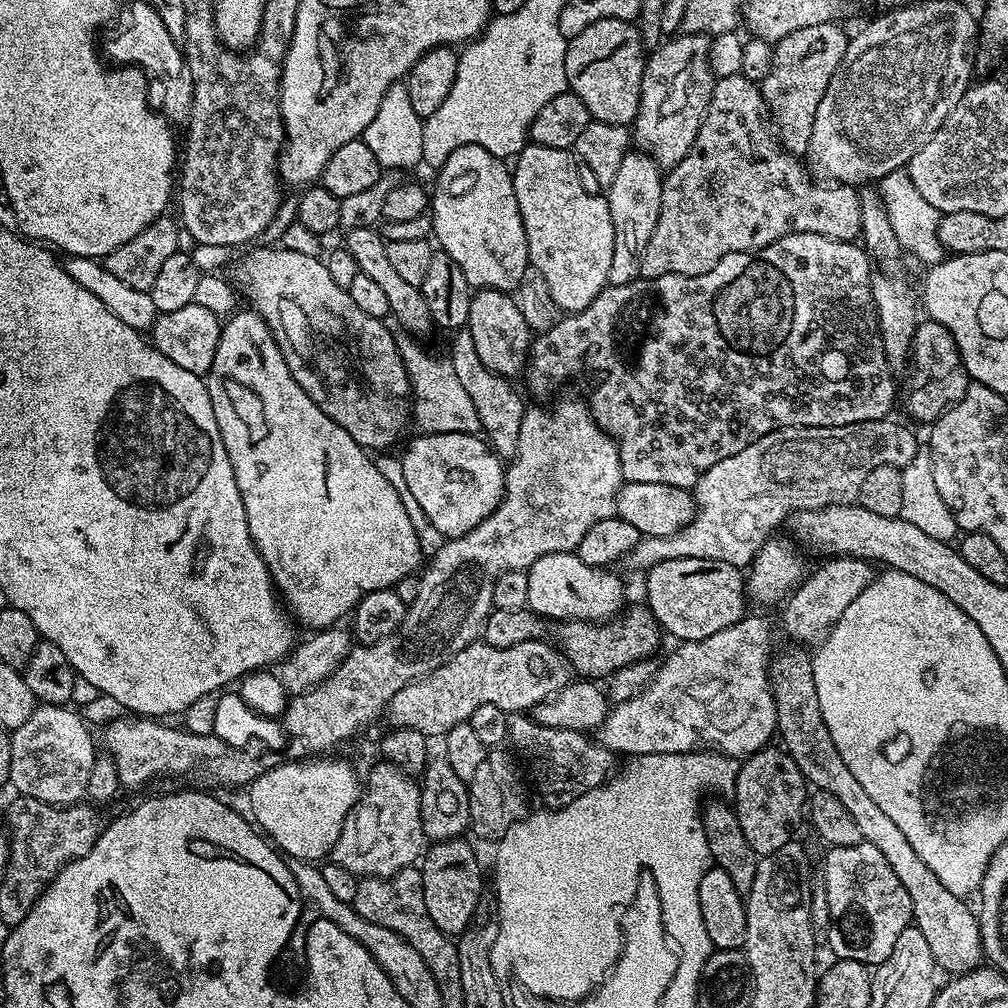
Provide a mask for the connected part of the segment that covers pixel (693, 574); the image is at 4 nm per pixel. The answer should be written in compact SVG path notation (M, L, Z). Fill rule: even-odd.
M674 558L658 562L647 569L648 581L644 592L648 595L646 606L665 633L677 636L677 641L701 640L734 626L746 615L746 576L730 562L706 558Z

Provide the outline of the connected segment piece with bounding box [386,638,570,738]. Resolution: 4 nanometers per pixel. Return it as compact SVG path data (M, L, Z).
M547 639L527 640L505 648L473 642L421 680L402 686L388 704L386 720L388 716L393 729L409 728L429 738L442 738L454 726L468 722L478 706L490 703L507 714L524 714L569 683L568 659Z

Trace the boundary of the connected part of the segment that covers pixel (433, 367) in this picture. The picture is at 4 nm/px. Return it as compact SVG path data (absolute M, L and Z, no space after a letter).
M396 326L392 328L392 337L398 346L398 354L406 366L408 381L412 387L410 397L410 416L421 433L437 432L480 432L480 419L474 402L470 402L470 394L466 394L462 382L458 382L458 374L454 374L451 363L447 359L439 360L431 356L420 345L421 341L406 329Z

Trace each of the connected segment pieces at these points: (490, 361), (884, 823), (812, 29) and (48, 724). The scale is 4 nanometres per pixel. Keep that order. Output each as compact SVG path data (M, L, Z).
M493 288L473 291L466 331L474 338L474 347L478 350L478 358L482 358L482 366L505 378L516 378L523 373L530 347L530 329L526 318L522 318L522 310L518 310L515 295L499 292Z
M802 648L777 655L769 665L769 680L772 684L772 697L775 699L777 735L782 741L784 750L794 759L795 765L802 772L805 781L819 792L834 794L846 810L850 810L850 818L858 825L858 834L866 844L878 846L882 858L890 862L894 874L898 874L898 882L906 886L906 894L910 894L912 918L914 926L926 934L926 943L930 946L930 954L934 954L937 969L948 971L948 974L973 972L981 967L985 959L984 946L980 942L980 922L975 911L967 908L961 897L946 890L932 870L926 866L906 836L898 826L894 826L887 814L862 790L858 778L850 774L846 762L842 762L842 754L838 754L838 746L834 746L834 738L830 738L830 730L822 718L822 710L818 701L818 692L814 685L812 659Z
M839 23L802 26L794 34L775 41L772 49L772 68L760 84L760 92L768 105L768 116L781 145L793 154L807 153L810 133L814 130L814 114L818 114L818 102L830 86L830 78L838 70L848 49L849 33L840 29Z
M40 704L22 726L11 729L10 784L19 795L57 806L79 804L87 797L90 770L94 770L98 749L92 745L85 717L70 709L58 704Z

